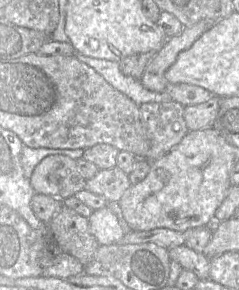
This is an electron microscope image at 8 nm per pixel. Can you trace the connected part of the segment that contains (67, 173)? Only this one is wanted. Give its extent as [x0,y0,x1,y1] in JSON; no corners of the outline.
[29,154,86,200]

